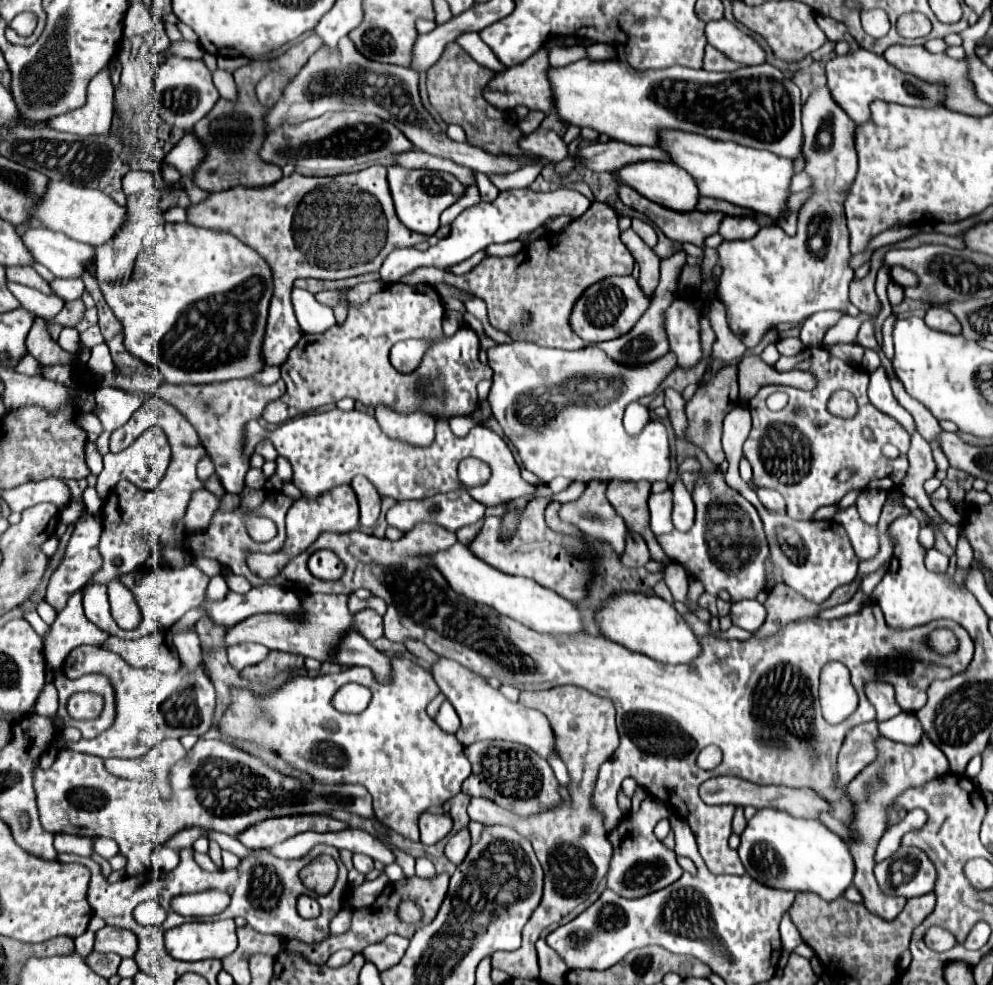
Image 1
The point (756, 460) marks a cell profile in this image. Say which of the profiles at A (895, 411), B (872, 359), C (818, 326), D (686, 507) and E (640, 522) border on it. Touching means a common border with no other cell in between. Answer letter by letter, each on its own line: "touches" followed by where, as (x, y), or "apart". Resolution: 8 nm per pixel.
A: touches (883, 412)
B: touches (863, 369)
C: touches (813, 345)
D: apart
E: apart

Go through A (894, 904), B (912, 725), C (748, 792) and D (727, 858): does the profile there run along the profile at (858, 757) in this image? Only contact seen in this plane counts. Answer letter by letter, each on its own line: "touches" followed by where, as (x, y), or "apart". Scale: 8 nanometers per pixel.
A: touches (869, 764)
B: touches (879, 729)
C: apart
D: touches (840, 749)

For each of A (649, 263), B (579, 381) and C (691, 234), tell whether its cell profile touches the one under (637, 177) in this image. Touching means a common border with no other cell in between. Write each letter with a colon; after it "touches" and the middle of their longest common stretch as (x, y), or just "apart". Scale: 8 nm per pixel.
A: apart
B: apart
C: touches (652, 200)

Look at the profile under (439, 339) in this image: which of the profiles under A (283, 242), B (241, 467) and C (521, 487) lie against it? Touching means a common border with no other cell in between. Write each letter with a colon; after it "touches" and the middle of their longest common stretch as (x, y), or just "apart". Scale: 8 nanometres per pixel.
A: touches (290, 350)
B: touches (277, 398)
C: touches (299, 415)

